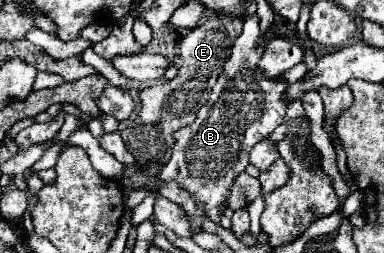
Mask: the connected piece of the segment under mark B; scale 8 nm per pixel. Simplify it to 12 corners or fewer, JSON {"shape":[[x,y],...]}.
{"shape":[[258,16],[158,172],[220,224],[250,148],[284,120],[280,78],[256,70]]}

